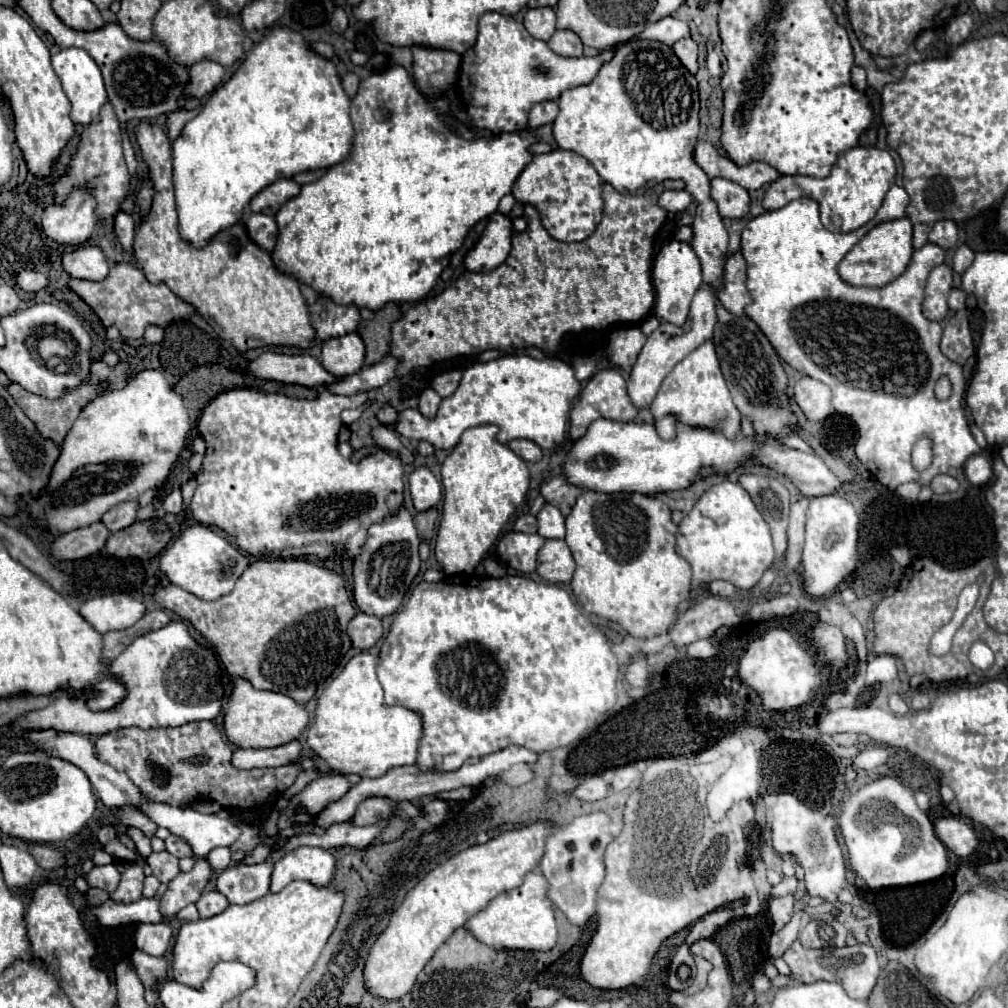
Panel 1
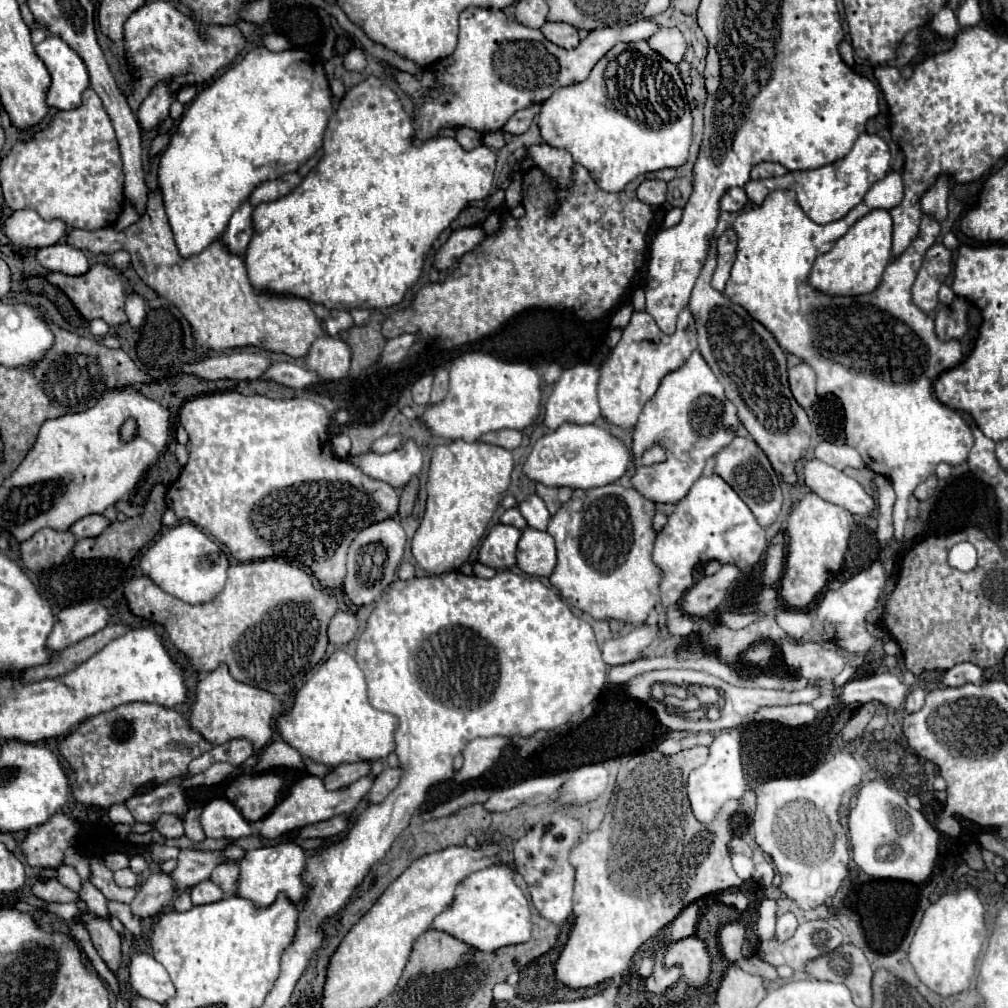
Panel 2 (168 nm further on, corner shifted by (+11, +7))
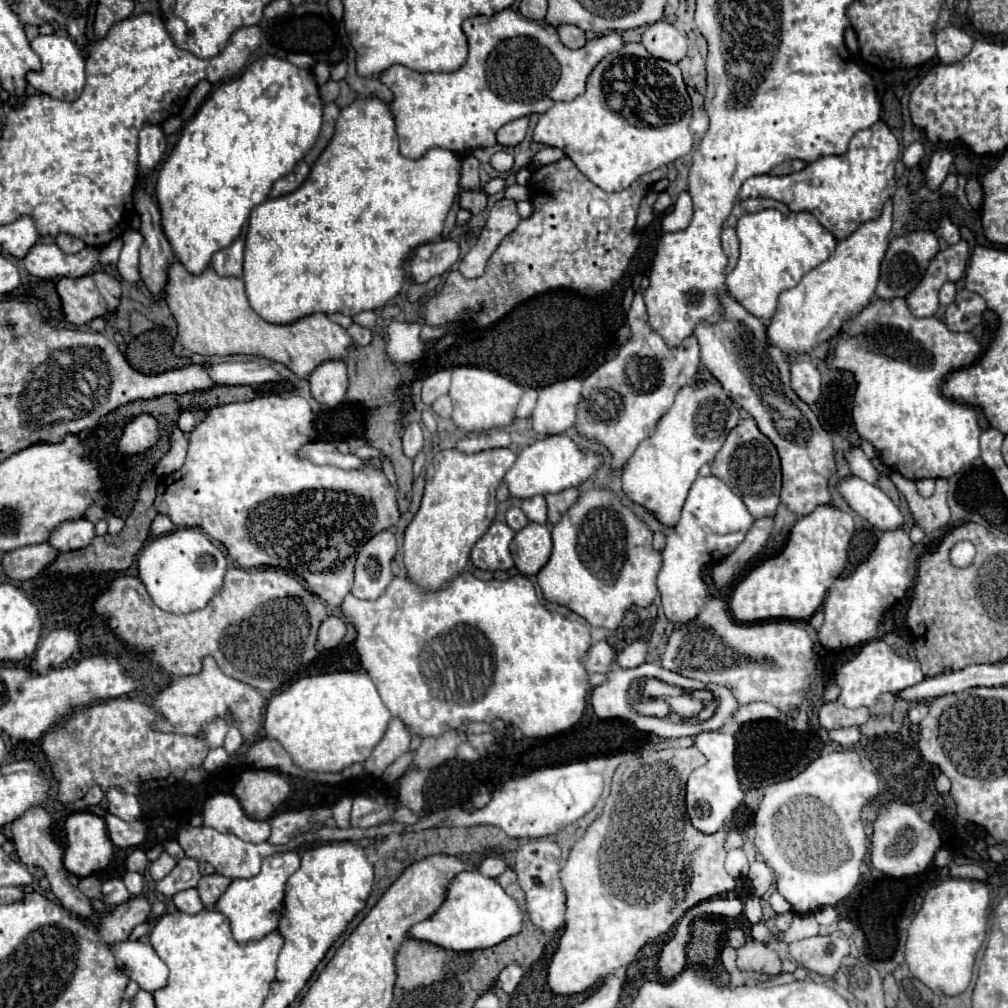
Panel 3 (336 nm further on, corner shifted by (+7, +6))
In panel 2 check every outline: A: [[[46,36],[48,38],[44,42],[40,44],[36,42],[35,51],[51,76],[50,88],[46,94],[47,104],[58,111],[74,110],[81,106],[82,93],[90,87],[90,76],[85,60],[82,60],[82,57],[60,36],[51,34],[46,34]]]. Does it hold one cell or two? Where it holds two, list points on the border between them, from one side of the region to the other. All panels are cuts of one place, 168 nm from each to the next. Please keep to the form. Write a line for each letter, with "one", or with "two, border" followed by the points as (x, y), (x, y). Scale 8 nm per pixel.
A: one

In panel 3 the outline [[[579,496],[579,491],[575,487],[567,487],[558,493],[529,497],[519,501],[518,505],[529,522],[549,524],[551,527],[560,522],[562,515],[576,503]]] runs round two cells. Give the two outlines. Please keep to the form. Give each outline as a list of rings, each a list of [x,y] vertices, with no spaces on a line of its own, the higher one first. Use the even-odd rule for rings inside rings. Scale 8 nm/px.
[[[567,487],[558,493],[545,495],[547,501],[547,524],[554,526],[560,522],[560,518],[568,508],[579,499],[579,491],[575,487]]]
[[[536,495],[519,501],[519,507],[526,514],[529,522],[547,524],[547,501],[545,496]]]

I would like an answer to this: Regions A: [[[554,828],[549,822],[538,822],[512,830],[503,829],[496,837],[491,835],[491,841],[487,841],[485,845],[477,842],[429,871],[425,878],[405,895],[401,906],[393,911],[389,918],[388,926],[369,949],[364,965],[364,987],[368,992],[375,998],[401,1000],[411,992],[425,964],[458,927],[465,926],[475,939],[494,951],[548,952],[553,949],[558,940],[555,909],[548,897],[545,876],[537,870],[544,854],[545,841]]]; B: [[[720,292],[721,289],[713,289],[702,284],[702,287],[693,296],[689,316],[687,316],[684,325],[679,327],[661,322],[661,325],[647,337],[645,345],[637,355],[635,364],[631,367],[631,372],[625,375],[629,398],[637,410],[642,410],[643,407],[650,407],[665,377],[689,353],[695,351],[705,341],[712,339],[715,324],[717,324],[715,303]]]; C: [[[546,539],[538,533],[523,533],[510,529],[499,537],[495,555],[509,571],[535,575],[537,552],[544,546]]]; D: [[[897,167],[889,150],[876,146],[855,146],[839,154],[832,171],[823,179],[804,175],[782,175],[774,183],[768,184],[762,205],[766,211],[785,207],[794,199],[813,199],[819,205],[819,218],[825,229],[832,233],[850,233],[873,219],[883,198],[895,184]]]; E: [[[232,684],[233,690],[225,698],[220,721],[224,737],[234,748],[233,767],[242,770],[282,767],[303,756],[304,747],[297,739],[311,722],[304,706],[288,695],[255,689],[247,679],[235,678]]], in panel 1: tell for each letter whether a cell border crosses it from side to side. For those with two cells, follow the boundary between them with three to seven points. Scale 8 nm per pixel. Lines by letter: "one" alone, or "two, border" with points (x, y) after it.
A: two, border (536, 871), (531, 870), (518, 886), (497, 894), (473, 914), (465, 925)
B: one
C: one
D: one
E: two, border (296, 740), (267, 748), (234, 748)

